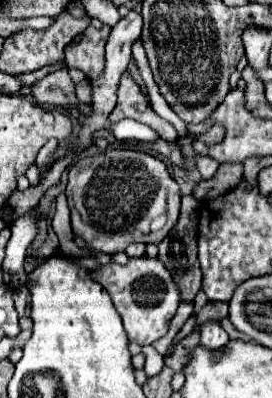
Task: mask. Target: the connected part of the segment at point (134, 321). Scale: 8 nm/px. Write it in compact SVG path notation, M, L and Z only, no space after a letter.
M132 257L126 265L108 263L96 271L90 271L90 275L110 291L114 307L124 321L130 343L152 345L156 339L162 339L168 333L170 321L180 305L180 287L176 287L176 281L158 257Z

